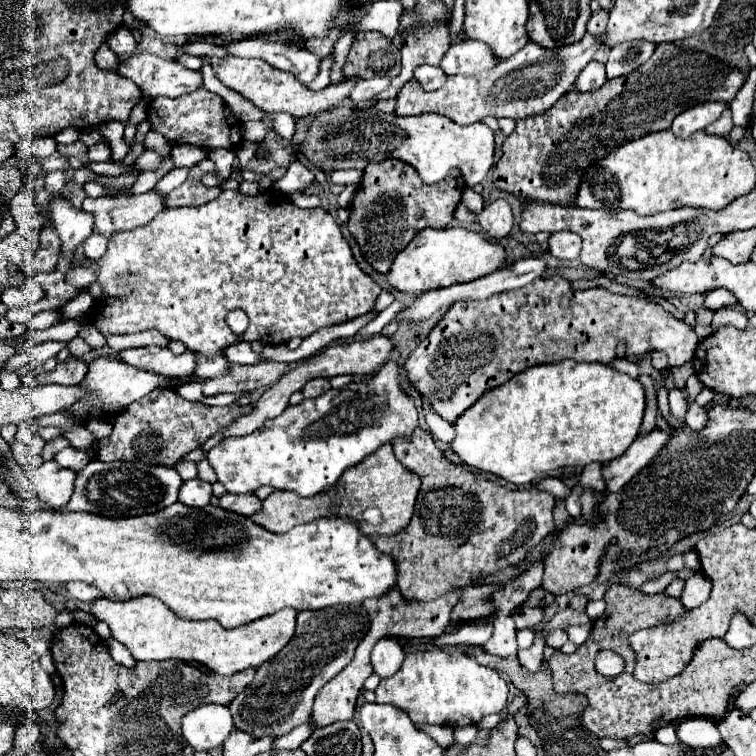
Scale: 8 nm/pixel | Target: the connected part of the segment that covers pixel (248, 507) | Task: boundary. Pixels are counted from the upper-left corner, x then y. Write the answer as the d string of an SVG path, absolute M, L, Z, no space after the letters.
M224 494L220 498L220 506L224 510L236 512L240 516L252 516L254 512L258 512L258 508L262 506L262 502L254 496L254 494L242 494L242 496L234 496L234 494Z

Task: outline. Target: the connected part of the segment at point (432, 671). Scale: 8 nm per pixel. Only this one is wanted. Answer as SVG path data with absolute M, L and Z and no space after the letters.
M434 648L434 650L420 650L420 652L406 654L402 668L394 676L380 680L380 684L376 688L376 702L392 704L392 706L408 712L414 722L430 722L430 724L454 728L454 726L476 724L486 714L502 712L502 708L506 708L506 702L508 702L508 684L496 670L478 664L464 652L446 654L444 650Z

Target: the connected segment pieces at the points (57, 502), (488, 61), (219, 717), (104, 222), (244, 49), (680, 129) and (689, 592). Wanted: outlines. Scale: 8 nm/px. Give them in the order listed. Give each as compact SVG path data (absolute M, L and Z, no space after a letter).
M54 460L44 462L38 470L30 472L30 480L34 482L40 498L54 508L60 508L70 500L74 492L74 476L76 472L58 466Z
M458 40L456 44L450 44L446 50L440 68L446 74L462 74L462 76L474 76L482 70L490 70L498 64L500 60L494 60L490 56L490 48L486 44L478 44L476 40Z
M204 704L182 718L184 738L194 750L212 750L224 744L232 730L232 714L220 704Z
M146 192L132 198L84 198L82 210L94 214L94 232L110 238L116 232L146 226L164 206L156 192Z
M258 38L234 42L230 46L224 46L232 56L240 58L260 58L266 60L270 66L286 70L294 74L302 84L310 84L318 70L320 70L320 58L308 50L296 48L296 46L284 46L284 44L272 44L262 42Z
M704 102L704 104L696 104L692 108L688 108L686 112L682 112L674 122L672 122L672 132L676 136L688 138L692 136L696 130L704 130L708 124L716 122L720 118L720 114L730 108L728 102Z
M696 572L694 576L690 576L686 580L686 586L680 594L680 602L690 610L690 608L696 608L700 604L704 604L710 596L710 590L712 590L712 584L710 580L702 574L702 572Z

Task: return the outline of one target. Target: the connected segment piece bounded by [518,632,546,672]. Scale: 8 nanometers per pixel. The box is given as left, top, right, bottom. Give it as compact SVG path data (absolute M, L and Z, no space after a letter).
M536 632L532 648L528 648L528 650L520 650L520 652L518 652L520 664L522 664L528 672L538 672L538 670L540 670L540 664L542 664L542 650L544 650L544 646L546 646L546 644L544 644L544 638L540 636L540 632Z

